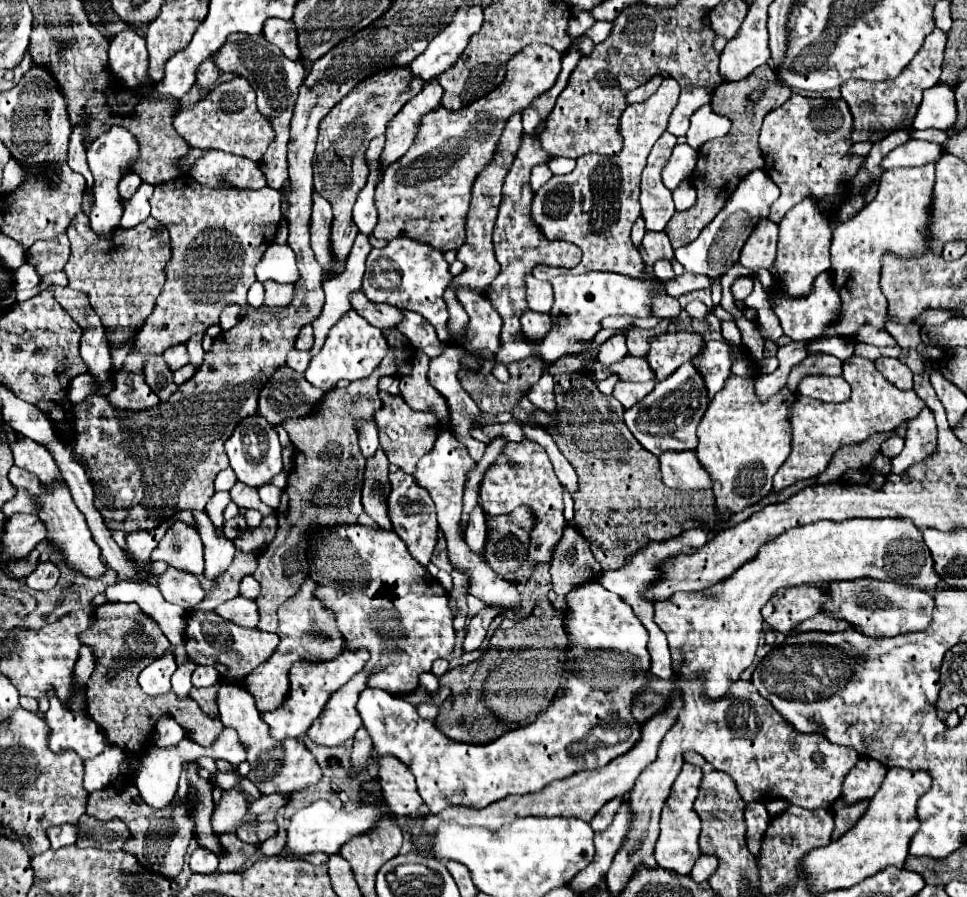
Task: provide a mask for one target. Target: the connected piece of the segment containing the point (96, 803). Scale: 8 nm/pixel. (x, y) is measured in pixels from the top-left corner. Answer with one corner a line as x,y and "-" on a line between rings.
127,781
121,791
117,791
115,787
105,787
101,791
95,791
89,795
89,803
87,803
87,815
99,821
111,821
115,817
121,819
129,827
129,833
131,833
131,839
121,849
133,853
141,867
149,869
151,873
163,875
167,879
175,879
179,875
183,867
185,851
191,843
193,823
187,817
187,813
189,809
185,801
177,807
167,805
165,809
151,809
149,805
143,803
143,799
139,797
139,791
135,789
131,781

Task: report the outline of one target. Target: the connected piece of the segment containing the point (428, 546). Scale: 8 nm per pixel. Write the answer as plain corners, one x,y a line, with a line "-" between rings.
395,471
389,475
391,483
391,493
387,497
387,515
393,523
393,531
405,541
411,557
421,563
423,567
429,565
435,543
437,543
437,515
435,515
435,505
431,503
431,497
427,497
427,491
415,487
415,479
403,471

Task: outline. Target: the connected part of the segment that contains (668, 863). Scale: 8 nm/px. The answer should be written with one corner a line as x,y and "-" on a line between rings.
683,765
681,773
677,775
673,787
671,787
671,795
665,801
665,807
661,811
661,835
657,839
655,845
655,855
659,857
659,865
663,869
675,871
679,875
689,875
695,861
699,859
699,831
701,831
701,821
693,809
693,803
697,799
697,791
699,791
699,783
701,783
701,769
695,765

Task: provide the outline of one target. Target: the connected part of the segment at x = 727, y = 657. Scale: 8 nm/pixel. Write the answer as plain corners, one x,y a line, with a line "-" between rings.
847,519
847,523
811,523
803,527
795,527
783,533
775,543
767,543
763,551
751,561
747,561
735,575
709,587
705,591
685,593
679,591
667,601
655,603
655,623
667,635
673,671
677,677
691,679
695,673
705,673
705,691
709,699
721,699
729,693
733,681
753,663
755,651
759,647
759,637
763,633
763,617
761,607
777,593
777,589
787,589
793,585
817,585
823,581
851,581
857,577
875,577
875,579
895,579
897,583
911,583
923,587
923,591
935,591
941,581
937,571
933,569
931,553
923,541
921,529
913,525
911,519

